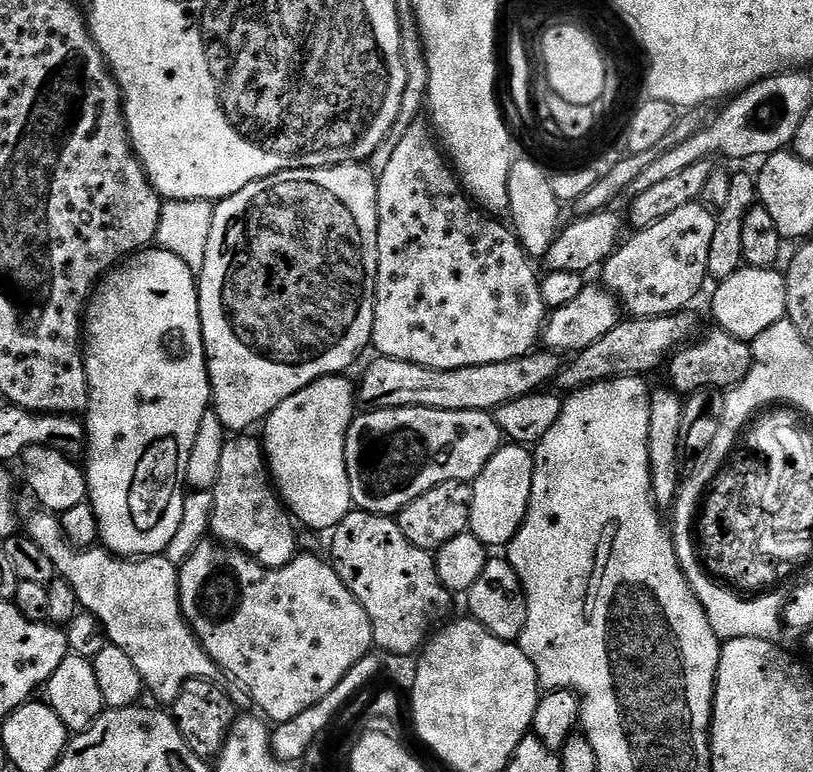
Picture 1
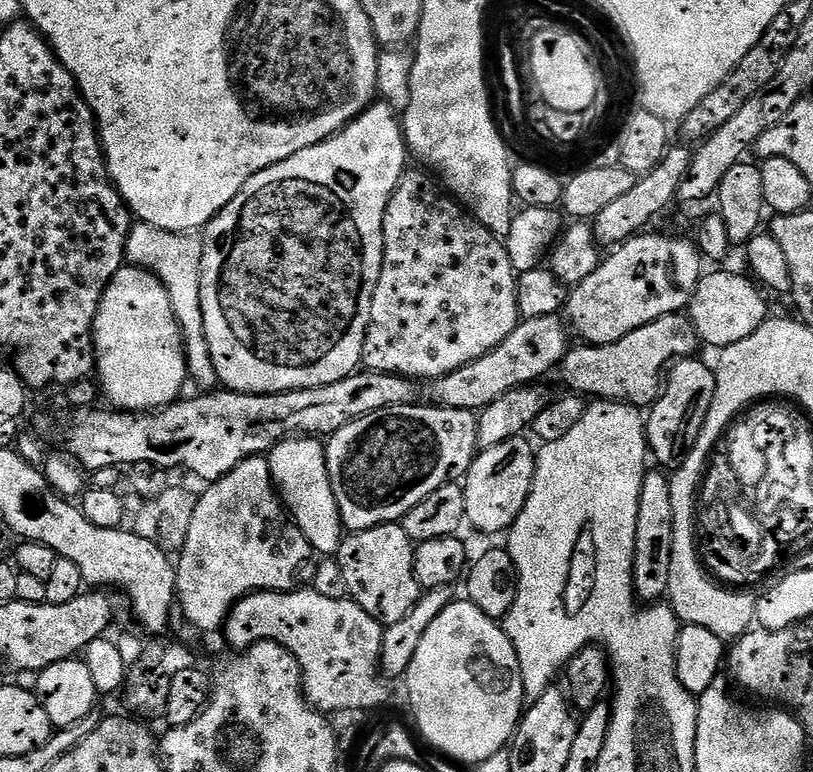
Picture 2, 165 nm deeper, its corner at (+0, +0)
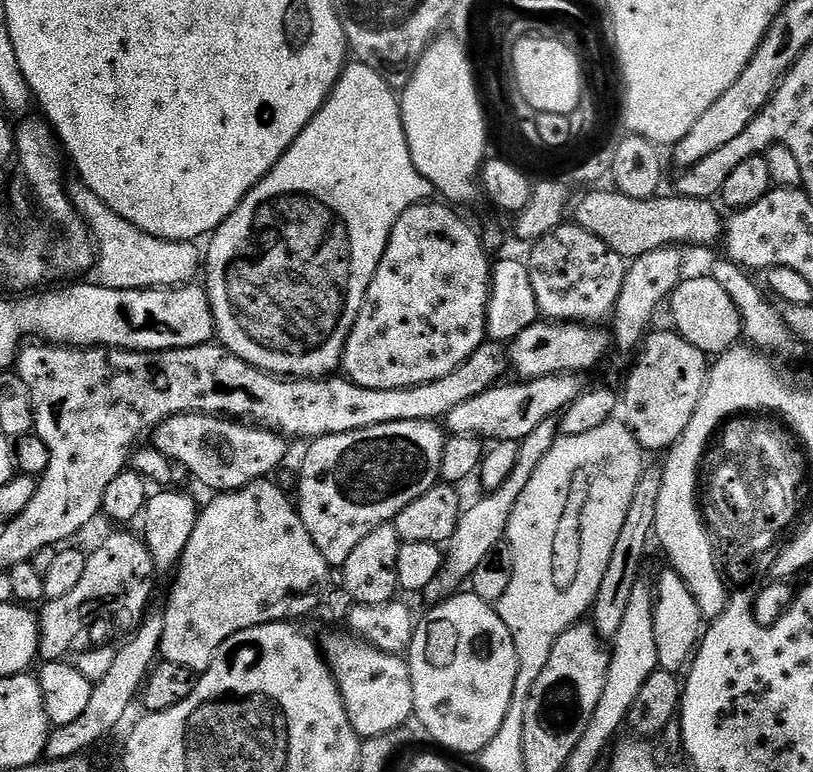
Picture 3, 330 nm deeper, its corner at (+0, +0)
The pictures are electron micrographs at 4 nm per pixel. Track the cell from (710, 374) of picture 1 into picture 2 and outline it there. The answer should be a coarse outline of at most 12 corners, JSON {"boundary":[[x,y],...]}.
{"boundary":[[691,315],[569,347],[569,393],[644,410],[702,348]]}

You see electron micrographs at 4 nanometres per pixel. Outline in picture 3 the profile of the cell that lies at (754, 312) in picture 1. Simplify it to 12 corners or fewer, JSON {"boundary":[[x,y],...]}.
{"boundary":[[711,275],[681,279],[675,331],[709,357],[742,340],[738,306]]}

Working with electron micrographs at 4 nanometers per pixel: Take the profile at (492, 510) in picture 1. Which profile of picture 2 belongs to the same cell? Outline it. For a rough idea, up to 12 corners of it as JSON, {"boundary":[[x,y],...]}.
{"boundary":[[483,449],[462,487],[465,519],[505,533],[526,504],[536,450]]}

